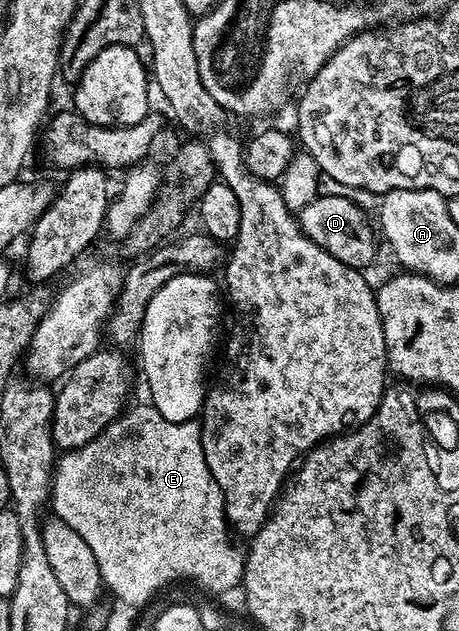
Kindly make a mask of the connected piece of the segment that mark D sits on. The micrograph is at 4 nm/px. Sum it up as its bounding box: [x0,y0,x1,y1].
[298,195,378,272]

